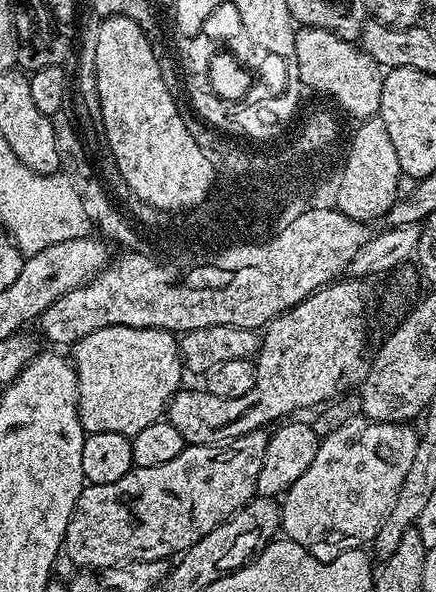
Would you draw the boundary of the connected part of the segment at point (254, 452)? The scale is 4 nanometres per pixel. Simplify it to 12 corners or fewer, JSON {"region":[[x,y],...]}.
{"region":[[262,429],[84,485],[65,554],[170,559],[256,497]]}

